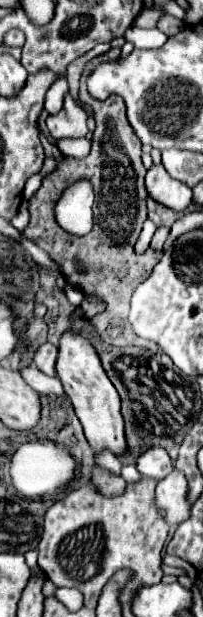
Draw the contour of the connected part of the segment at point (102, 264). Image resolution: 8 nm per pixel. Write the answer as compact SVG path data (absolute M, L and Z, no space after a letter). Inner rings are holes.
M111 48L109 54L93 58L85 66L85 74L81 78L81 90L79 96L85 100L93 112L95 112L95 122L97 128L93 132L93 148L87 158L75 160L75 158L63 158L59 168L49 174L42 181L41 188L33 198L31 198L31 222L23 234L33 240L37 246L49 252L49 256L63 268L65 278L71 284L79 284L83 292L87 294L97 294L107 300L107 310L95 318L91 318L91 324L97 328L101 338L107 344L113 346L143 346L149 350L157 350L155 342L139 338L131 330L131 322L127 320L129 314L129 300L133 290L149 278L155 262L159 262L161 254L155 250L147 250L143 256L133 254L133 244L143 228L143 222L147 218L147 190L145 190L145 168L141 164L141 142L135 136L133 128L127 122L125 116L125 102L119 96L109 96L107 100L97 100L89 94L87 90L87 78L89 74L103 62L107 60L117 60L119 50ZM79 180L89 180L95 188L95 226L91 234L87 236L73 236L67 230L63 230L53 212L53 196L61 196L67 186L79 182ZM73 258L79 258L87 266L87 274L77 274L73 268Z

